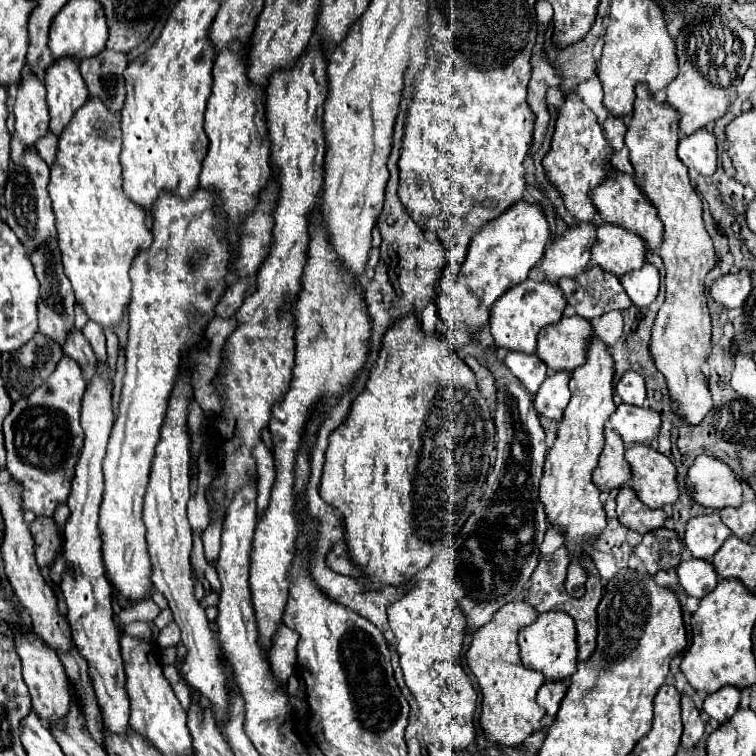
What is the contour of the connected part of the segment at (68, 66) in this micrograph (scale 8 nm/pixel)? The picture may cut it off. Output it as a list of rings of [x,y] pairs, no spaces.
[[[60,59],[58,63],[54,63],[46,71],[44,85],[48,91],[46,101],[48,101],[48,109],[50,109],[50,131],[58,137],[62,133],[62,129],[66,129],[66,123],[70,123],[74,113],[88,101],[88,89],[86,89],[86,83],[82,81],[82,75],[78,71],[78,63],[70,61],[70,59]]]

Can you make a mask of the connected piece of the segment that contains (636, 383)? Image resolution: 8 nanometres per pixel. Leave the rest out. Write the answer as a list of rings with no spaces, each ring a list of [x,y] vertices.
[[[626,371],[622,375],[622,379],[616,385],[616,393],[622,397],[624,403],[630,405],[644,405],[646,401],[646,385],[644,385],[644,377],[640,373],[634,371]]]

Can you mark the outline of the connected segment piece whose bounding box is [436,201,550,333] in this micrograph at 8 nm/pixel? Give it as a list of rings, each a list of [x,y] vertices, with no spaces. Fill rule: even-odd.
[[[518,201],[512,209],[506,209],[500,217],[486,223],[470,241],[466,261],[460,267],[456,283],[450,287],[450,293],[442,291],[438,295],[438,313],[444,323],[452,321],[452,311],[458,309],[460,319],[468,325],[468,331],[482,329],[488,323],[492,305],[516,283],[526,281],[528,271],[544,257],[546,245],[550,241],[550,225],[546,211],[538,203]]]

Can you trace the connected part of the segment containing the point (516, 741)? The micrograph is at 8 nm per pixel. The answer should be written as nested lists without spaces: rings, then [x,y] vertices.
[[[526,599],[512,601],[498,609],[490,623],[480,627],[472,635],[472,645],[466,653],[468,667],[476,675],[480,691],[482,691],[482,715],[480,725],[486,737],[500,745],[520,745],[524,739],[540,729],[538,721],[544,715],[542,707],[536,705],[536,691],[542,687],[542,673],[528,671],[520,661],[518,651],[518,631],[524,625],[530,625],[538,617],[534,605]]]

